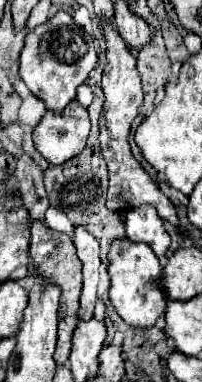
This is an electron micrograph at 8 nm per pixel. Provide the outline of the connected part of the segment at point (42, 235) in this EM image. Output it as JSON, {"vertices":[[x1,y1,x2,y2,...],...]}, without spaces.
{"vertices":[[41,221,31,223,31,263,39,275,43,275,49,283,57,283,61,287,61,303,59,303,59,339,55,351,55,363,65,365,71,351,73,327,77,325,77,309,79,309,79,293,81,293,81,261,75,255,75,247,69,235,47,229]]}

